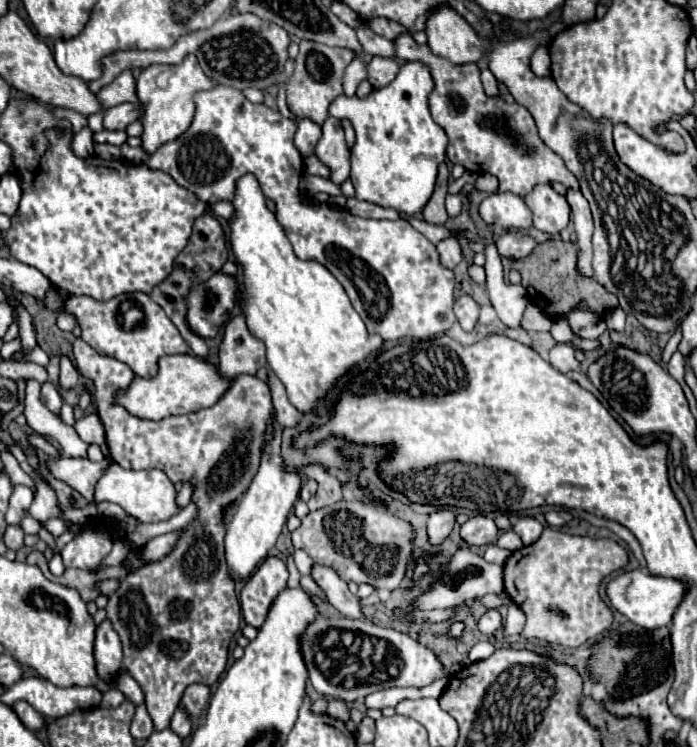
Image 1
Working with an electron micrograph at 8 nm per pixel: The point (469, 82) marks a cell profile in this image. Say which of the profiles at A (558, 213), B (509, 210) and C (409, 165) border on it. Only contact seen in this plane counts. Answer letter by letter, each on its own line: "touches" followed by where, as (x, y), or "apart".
A: touches (534, 186)
B: touches (512, 193)
C: touches (428, 101)

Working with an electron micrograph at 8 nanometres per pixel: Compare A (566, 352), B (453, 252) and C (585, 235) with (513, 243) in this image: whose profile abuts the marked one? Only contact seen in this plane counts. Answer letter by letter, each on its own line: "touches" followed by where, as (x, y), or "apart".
A: apart
B: apart
C: apart

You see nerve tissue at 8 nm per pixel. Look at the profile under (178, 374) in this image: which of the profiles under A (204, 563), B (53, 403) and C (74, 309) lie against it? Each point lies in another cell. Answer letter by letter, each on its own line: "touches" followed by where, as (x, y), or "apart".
A: touches (166, 416)
B: apart
C: touches (158, 365)

